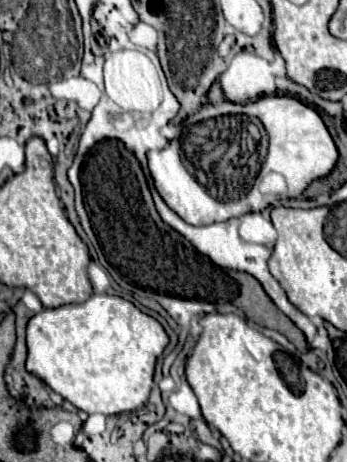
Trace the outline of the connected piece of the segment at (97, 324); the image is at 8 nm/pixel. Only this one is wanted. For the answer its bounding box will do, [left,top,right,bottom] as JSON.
[26,295,168,415]

